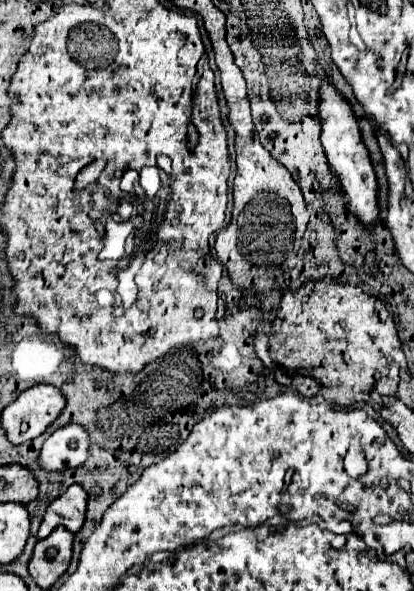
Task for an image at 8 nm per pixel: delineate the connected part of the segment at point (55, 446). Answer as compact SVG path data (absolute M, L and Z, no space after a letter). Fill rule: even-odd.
M67 424L57 428L41 450L41 464L47 472L61 472L67 468L79 468L87 462L91 438L85 426Z

